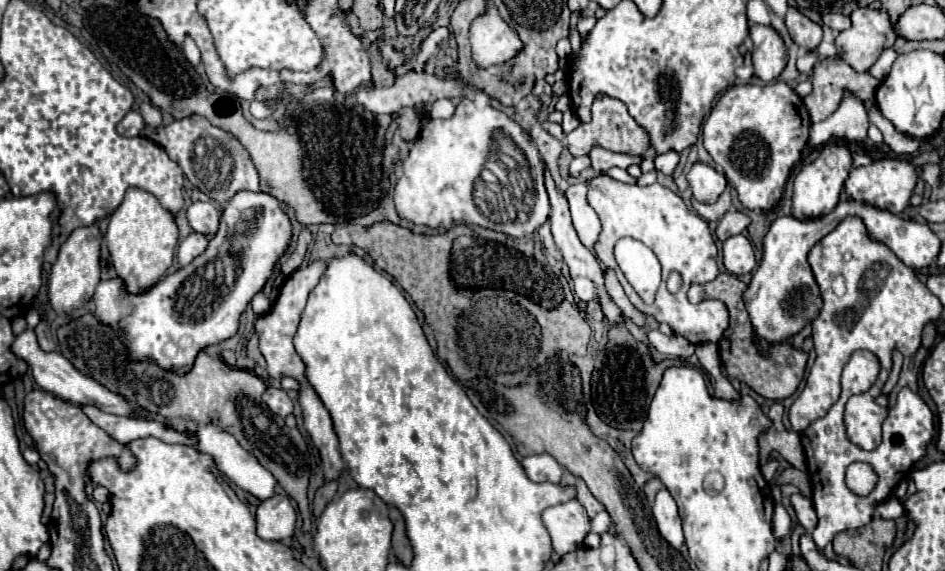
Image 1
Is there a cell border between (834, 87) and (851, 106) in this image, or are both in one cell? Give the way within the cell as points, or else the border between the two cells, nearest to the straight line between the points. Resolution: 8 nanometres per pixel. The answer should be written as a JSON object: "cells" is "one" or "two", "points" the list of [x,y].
{"cells":"two","points":[[812,123],[820,123],[837,111],[843,97],[848,92],[858,97],[864,103]]}

